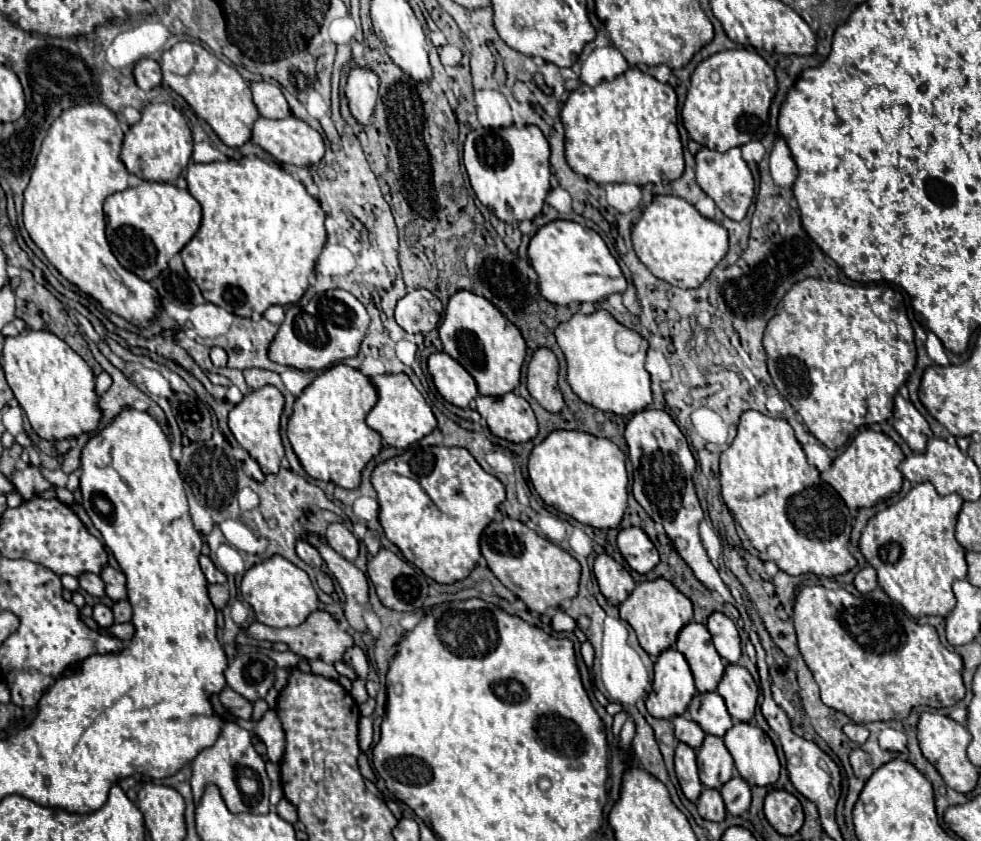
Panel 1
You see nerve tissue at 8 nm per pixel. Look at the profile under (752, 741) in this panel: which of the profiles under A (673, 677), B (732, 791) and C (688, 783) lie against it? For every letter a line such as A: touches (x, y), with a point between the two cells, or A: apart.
A: apart
B: touches (742, 779)
C: apart

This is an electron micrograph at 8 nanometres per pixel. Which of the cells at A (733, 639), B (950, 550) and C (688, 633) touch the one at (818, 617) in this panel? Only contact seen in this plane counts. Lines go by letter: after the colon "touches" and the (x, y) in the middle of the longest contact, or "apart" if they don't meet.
A: apart
B: touches (904, 610)
C: apart

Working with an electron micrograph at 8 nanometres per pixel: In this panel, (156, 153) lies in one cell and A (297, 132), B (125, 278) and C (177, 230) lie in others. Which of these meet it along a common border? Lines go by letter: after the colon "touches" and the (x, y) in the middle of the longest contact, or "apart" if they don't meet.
A: apart
B: touches (119, 154)
C: touches (158, 182)

